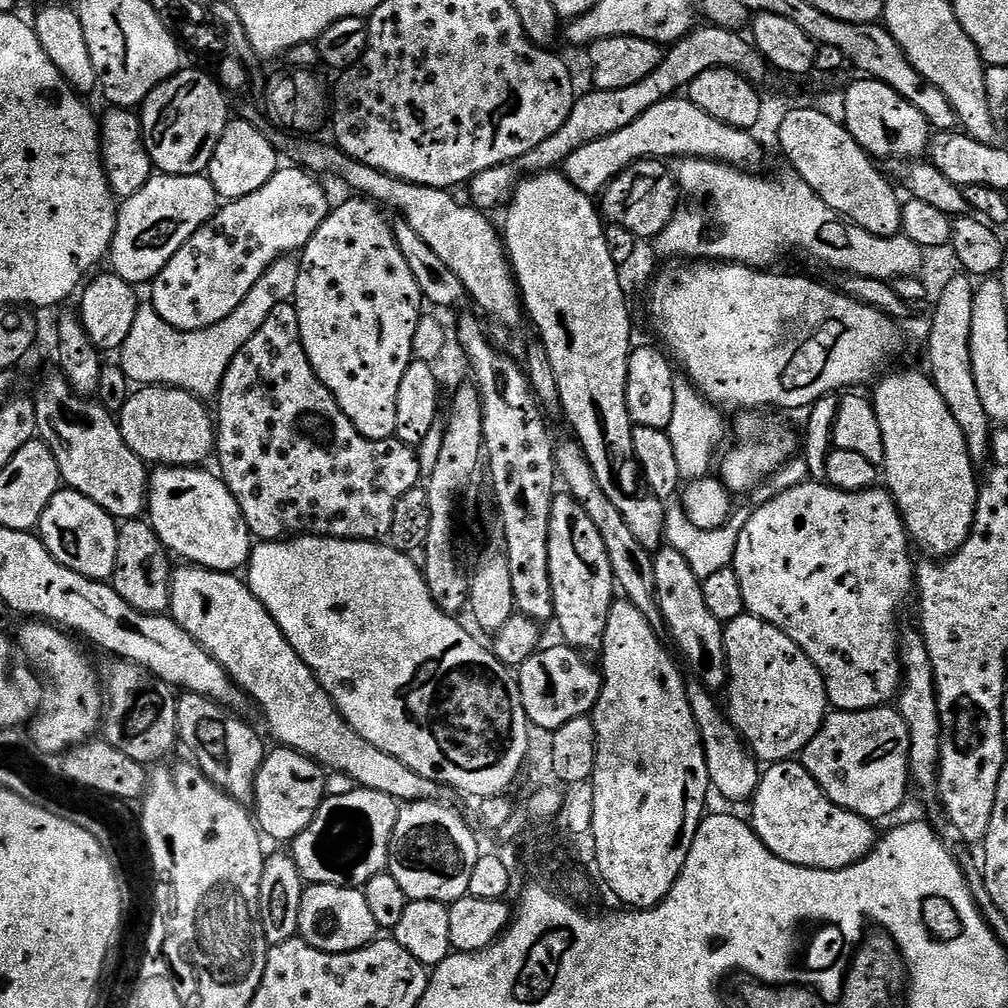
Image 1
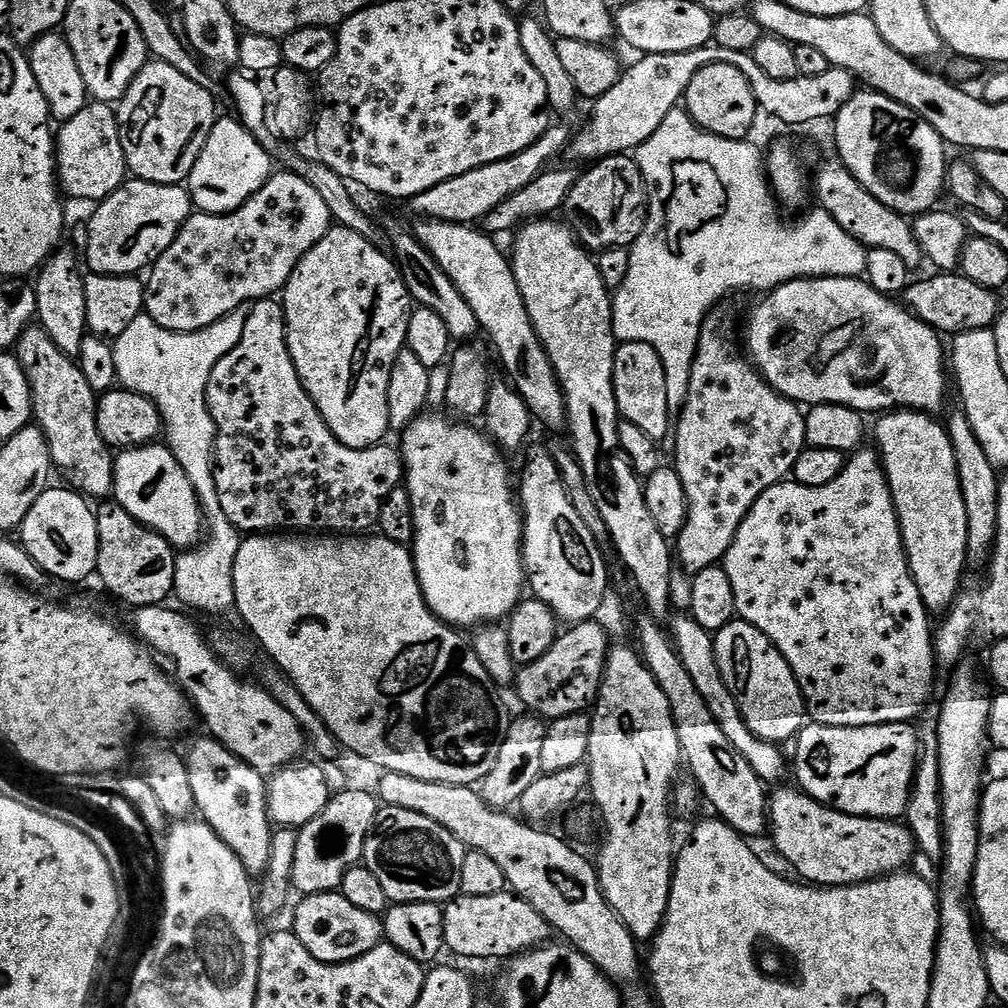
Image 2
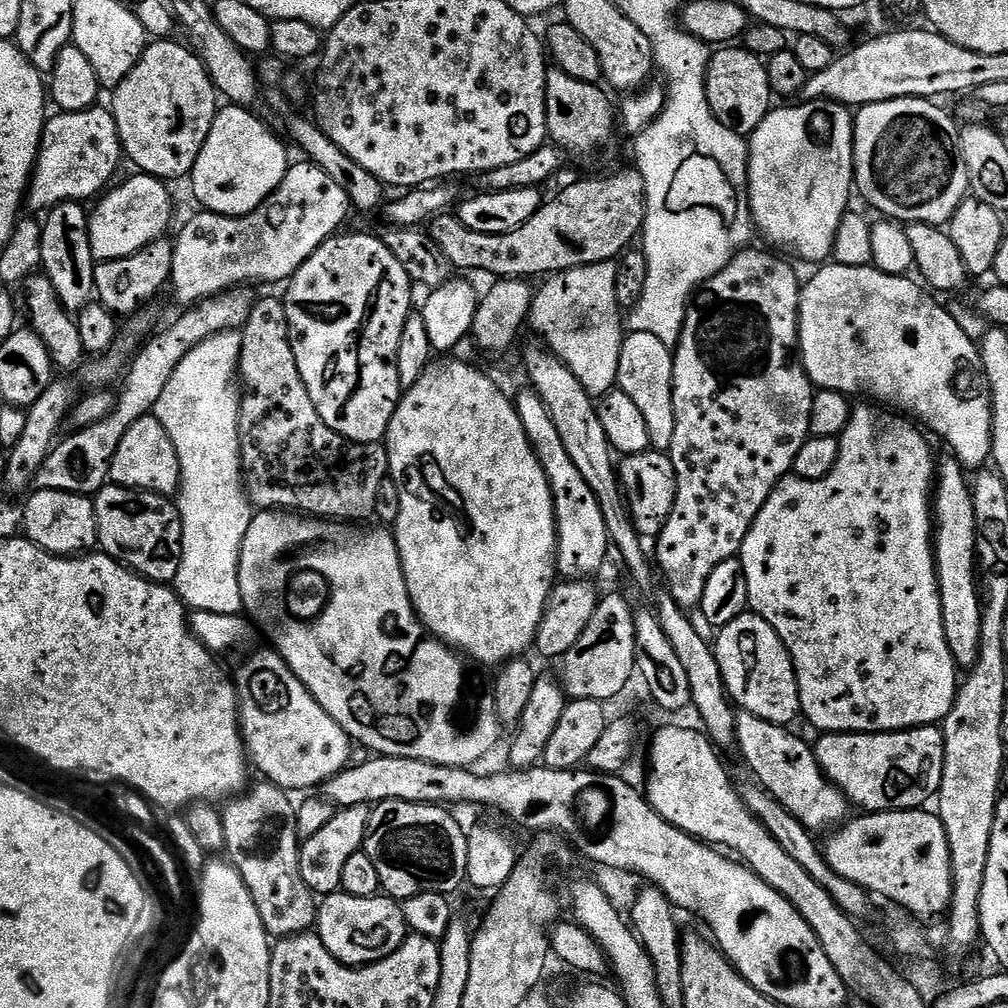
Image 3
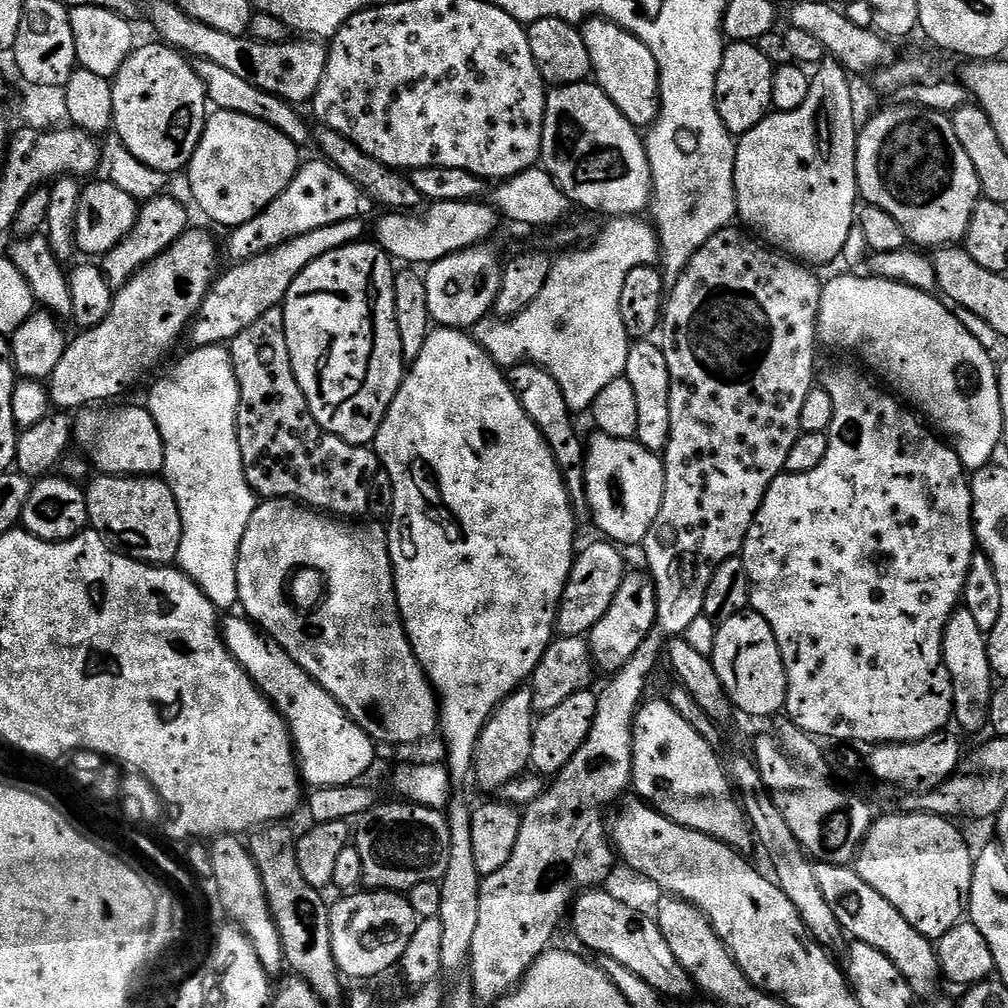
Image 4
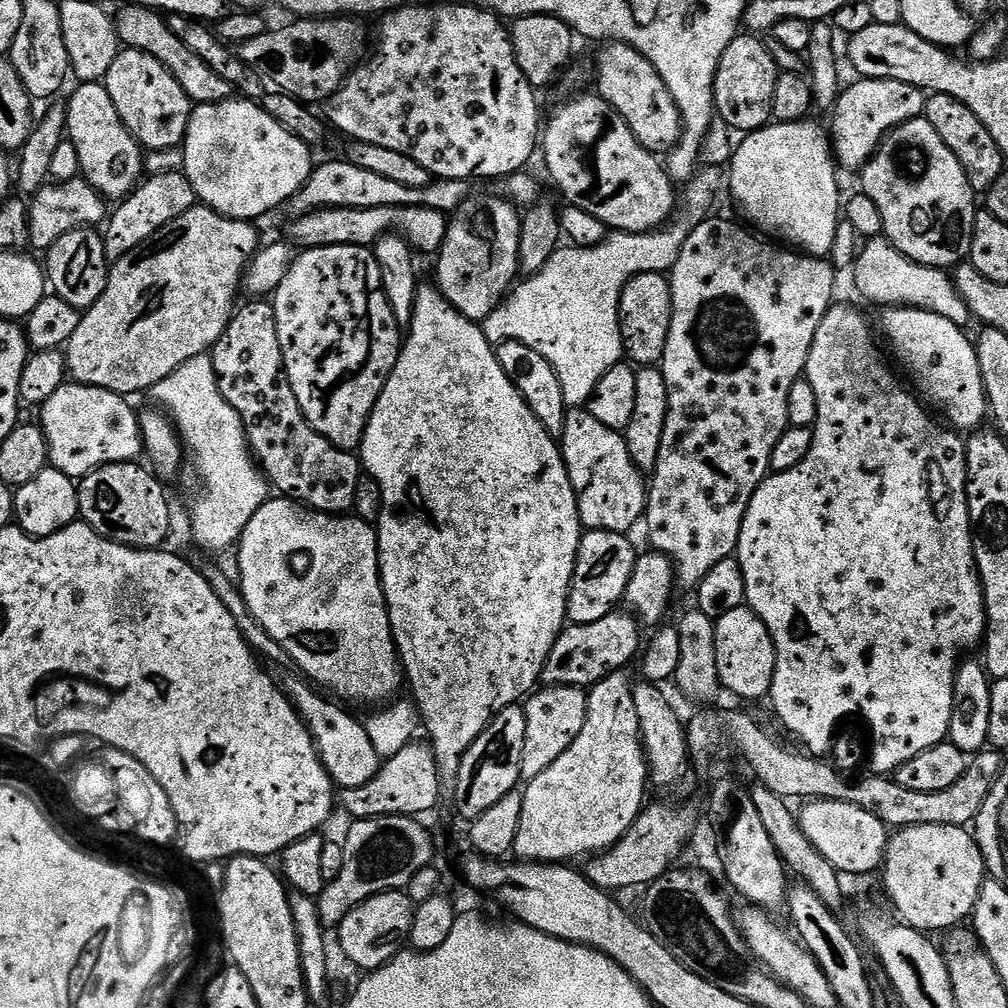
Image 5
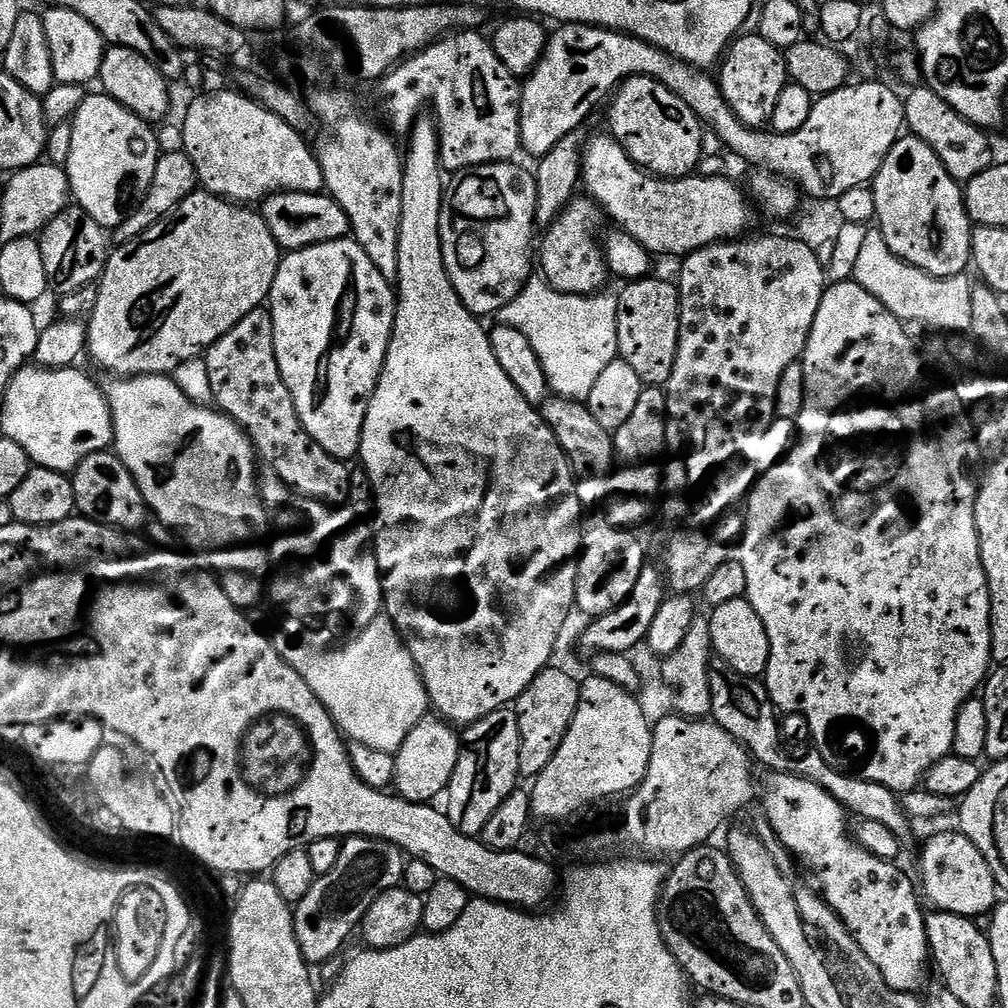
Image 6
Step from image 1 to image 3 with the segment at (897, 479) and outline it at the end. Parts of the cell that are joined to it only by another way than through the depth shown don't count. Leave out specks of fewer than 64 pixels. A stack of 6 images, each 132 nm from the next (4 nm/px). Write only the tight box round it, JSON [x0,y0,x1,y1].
[934,459,982,669]

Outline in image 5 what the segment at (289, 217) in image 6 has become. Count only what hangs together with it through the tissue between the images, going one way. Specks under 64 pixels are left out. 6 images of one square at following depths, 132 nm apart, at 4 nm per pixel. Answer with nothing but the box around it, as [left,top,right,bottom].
[284,206,449,253]

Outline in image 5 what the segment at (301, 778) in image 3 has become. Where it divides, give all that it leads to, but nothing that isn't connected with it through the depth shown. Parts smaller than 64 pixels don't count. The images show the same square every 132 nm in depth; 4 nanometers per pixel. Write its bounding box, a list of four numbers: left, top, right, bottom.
[286,680,382,789]

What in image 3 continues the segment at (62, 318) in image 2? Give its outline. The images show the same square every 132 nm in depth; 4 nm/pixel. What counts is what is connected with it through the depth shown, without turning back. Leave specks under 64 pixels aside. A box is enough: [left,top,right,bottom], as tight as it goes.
[41,201,96,310]

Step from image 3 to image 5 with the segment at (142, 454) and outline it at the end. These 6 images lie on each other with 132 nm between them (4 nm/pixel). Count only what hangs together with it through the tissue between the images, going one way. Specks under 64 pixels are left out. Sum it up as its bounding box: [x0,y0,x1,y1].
[38,382,142,478]

